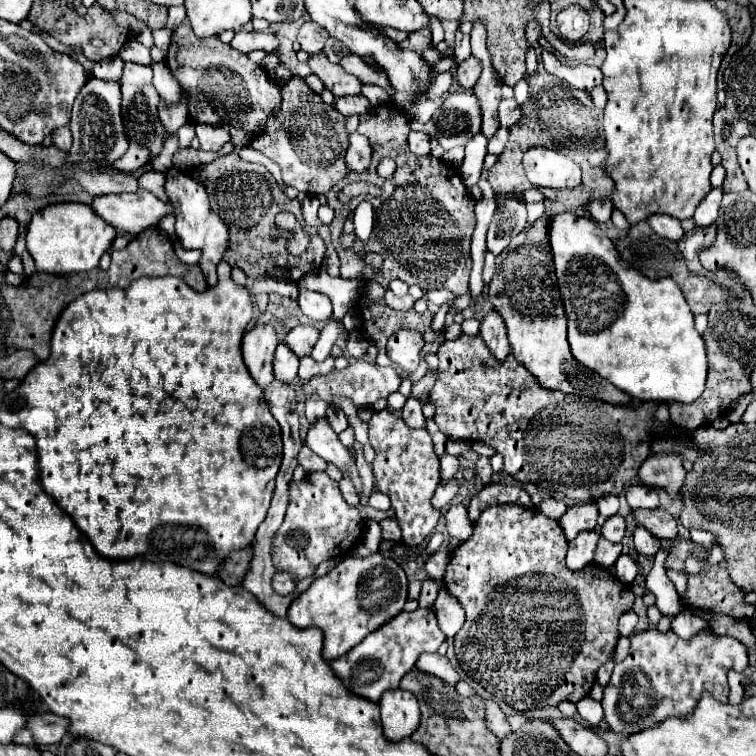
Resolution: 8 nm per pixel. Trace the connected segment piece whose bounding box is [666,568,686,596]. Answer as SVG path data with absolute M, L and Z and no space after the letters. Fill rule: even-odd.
M666 568L666 576L668 576L670 582L676 586L678 594L684 596L684 592L686 592L686 576L684 576L682 572L678 572L678 570L670 570L670 568Z

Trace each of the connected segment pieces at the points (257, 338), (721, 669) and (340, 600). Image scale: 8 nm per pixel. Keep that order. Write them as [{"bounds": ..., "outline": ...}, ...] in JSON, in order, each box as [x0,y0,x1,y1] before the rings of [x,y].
[{"bounds":[242,326,278,388],"outline":[[[256,326],[244,334],[242,340],[242,356],[246,368],[260,388],[266,388],[272,380],[272,360],[278,346],[278,338],[272,326]]]},{"bounds":[602,630,748,736],"outline":[[[642,630],[630,636],[630,650],[622,662],[616,662],[612,678],[604,688],[602,708],[604,720],[612,732],[630,736],[652,728],[672,716],[692,714],[702,692],[708,692],[718,702],[728,702],[728,670],[742,672],[748,666],[746,646],[730,636],[716,636],[712,630],[702,630],[694,638],[684,640],[678,634]]]},{"bounds":[288,554,406,660],"outline":[[[384,554],[346,556],[326,576],[316,578],[306,592],[296,596],[288,608],[288,620],[296,628],[320,628],[324,634],[322,658],[336,660],[360,644],[368,634],[382,628],[402,612],[406,602],[406,574],[400,564]]]}]

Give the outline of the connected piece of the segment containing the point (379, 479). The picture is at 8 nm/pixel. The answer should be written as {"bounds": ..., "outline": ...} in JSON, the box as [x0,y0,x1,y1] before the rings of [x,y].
{"bounds":[370,410,440,550],"outline":[[[388,410],[374,412],[370,418],[370,444],[376,450],[374,478],[380,492],[384,492],[394,508],[398,524],[402,528],[402,542],[410,550],[422,546],[422,542],[434,532],[440,518],[440,510],[432,508],[430,500],[440,484],[440,462],[432,448],[432,438],[426,428],[410,428],[402,418]]]}

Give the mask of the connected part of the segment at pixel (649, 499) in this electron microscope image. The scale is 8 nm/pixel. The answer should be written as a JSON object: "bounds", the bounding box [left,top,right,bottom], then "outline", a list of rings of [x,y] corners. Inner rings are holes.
{"bounds":[626,484,658,510],"outline":[[[632,484],[626,488],[626,500],[632,510],[658,508],[658,492],[646,484]]]}

